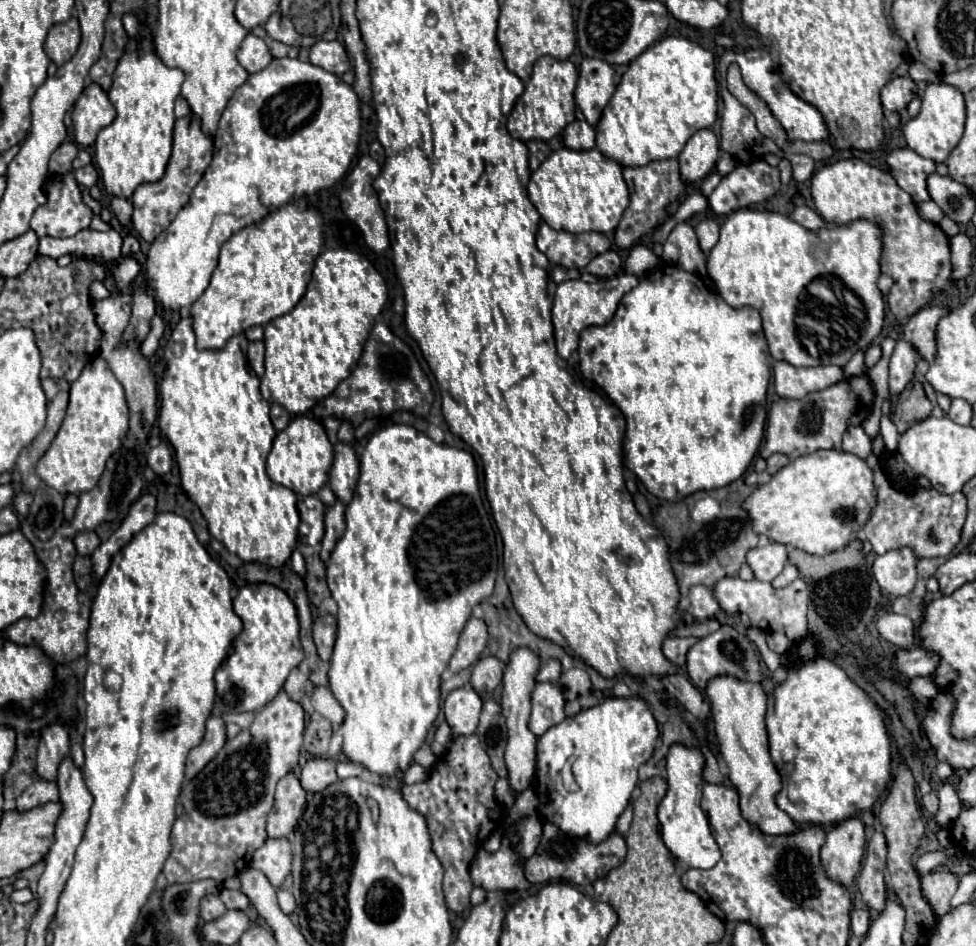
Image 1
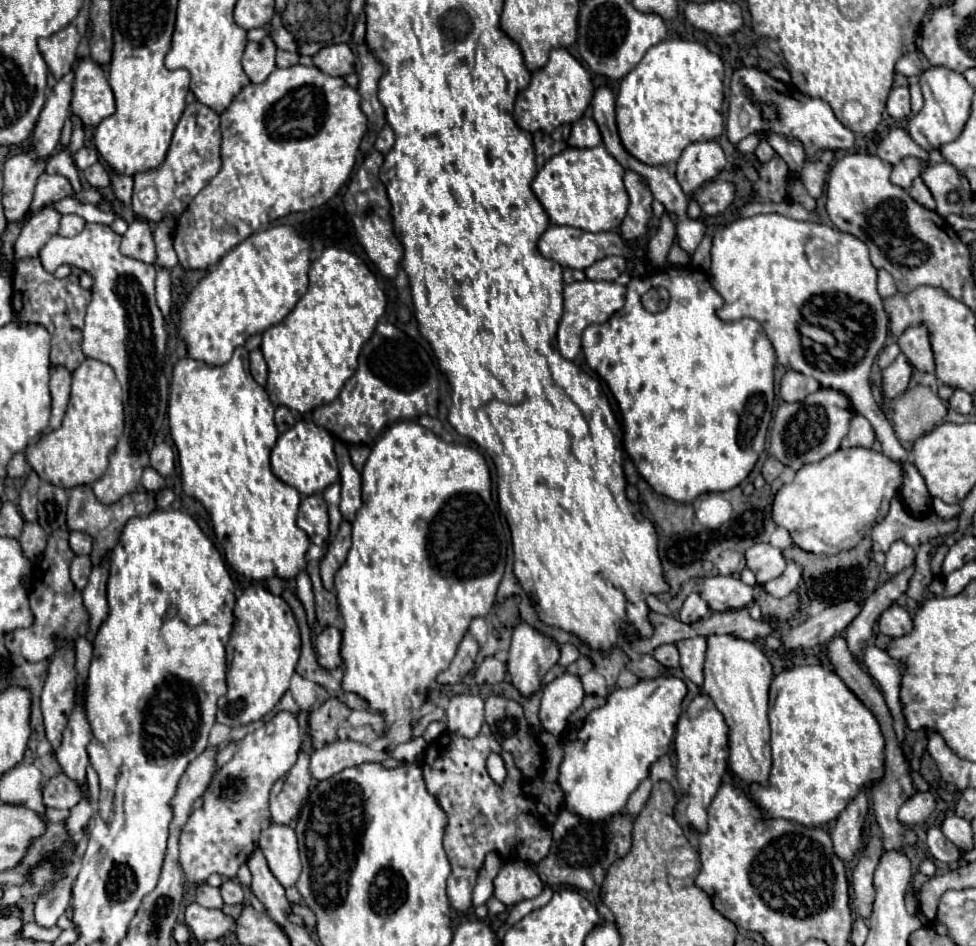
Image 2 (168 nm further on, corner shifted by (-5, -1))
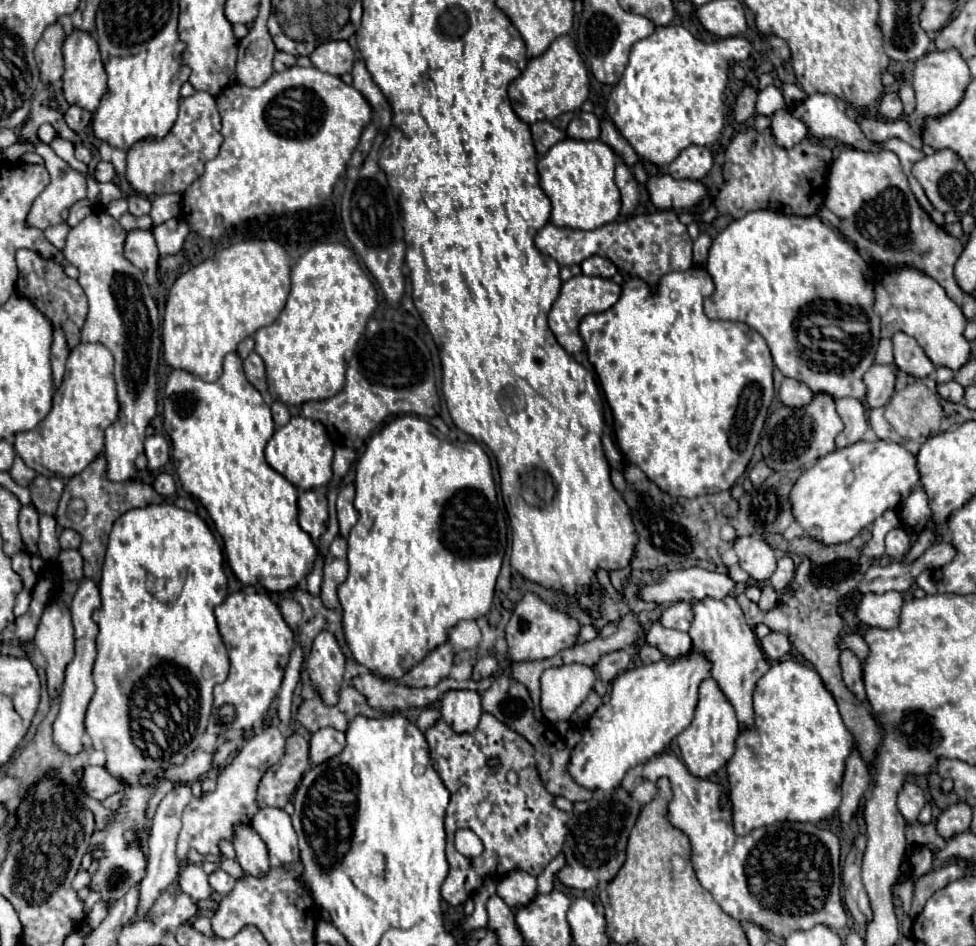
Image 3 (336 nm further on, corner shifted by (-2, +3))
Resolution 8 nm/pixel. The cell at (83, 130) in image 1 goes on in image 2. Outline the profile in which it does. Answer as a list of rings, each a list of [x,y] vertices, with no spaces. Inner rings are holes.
[[[83,56],[77,62],[71,112],[77,114],[87,128],[95,128],[103,118],[115,112],[113,90],[105,78],[103,68],[91,60],[91,56]]]

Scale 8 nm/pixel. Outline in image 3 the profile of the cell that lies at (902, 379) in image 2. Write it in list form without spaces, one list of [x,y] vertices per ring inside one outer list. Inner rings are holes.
[[[874,364],[866,374],[864,374],[864,384],[868,388],[866,392],[866,400],[870,404],[870,408],[880,408],[884,406],[892,392],[894,392],[894,384],[896,384],[896,374],[892,366],[882,366],[882,364]]]

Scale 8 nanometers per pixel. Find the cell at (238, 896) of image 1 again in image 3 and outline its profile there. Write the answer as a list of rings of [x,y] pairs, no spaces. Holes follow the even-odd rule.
[[[216,870],[214,874],[210,874],[210,886],[222,896],[226,896],[234,888],[234,884],[236,884],[236,880],[230,874],[226,874],[224,870]]]

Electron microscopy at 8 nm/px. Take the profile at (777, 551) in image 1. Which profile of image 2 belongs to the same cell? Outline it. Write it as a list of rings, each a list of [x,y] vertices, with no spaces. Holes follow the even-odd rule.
[[[755,544],[745,552],[747,568],[757,576],[757,584],[777,578],[785,570],[785,558],[779,548],[771,544]]]

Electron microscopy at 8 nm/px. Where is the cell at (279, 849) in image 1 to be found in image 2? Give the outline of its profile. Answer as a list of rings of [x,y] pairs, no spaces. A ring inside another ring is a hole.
[[[271,822],[271,826],[261,832],[259,846],[267,858],[269,870],[281,882],[281,886],[293,886],[301,874],[299,846],[293,828]]]

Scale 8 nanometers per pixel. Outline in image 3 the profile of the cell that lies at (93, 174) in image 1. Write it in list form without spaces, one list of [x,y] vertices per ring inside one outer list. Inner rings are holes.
[[[100,160],[100,162],[96,164],[96,168],[94,168],[94,178],[96,178],[98,182],[112,182],[112,180],[116,178],[116,174],[114,174],[114,170],[112,170],[112,164]]]

